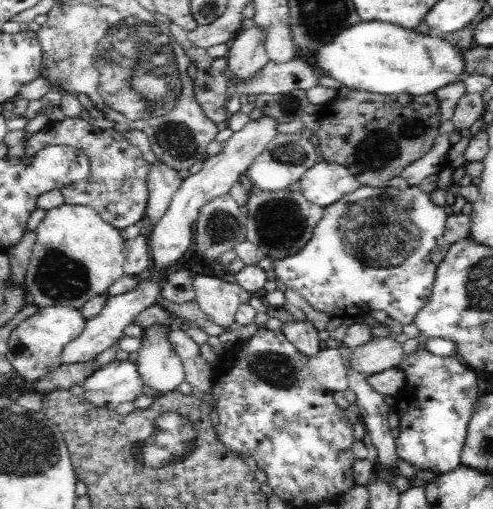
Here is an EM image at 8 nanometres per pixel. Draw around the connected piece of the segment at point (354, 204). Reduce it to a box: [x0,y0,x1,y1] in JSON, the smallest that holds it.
[273,185,448,326]

